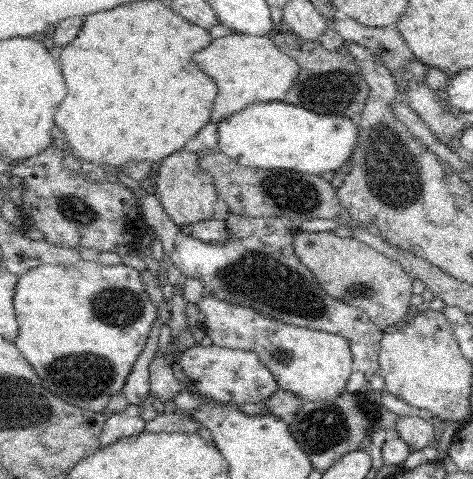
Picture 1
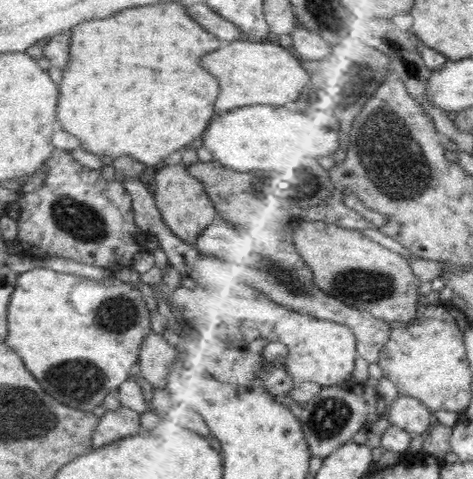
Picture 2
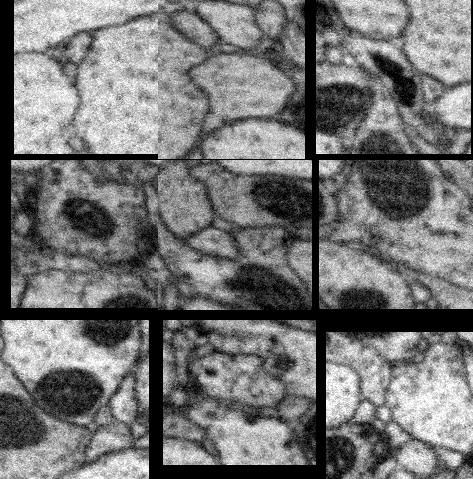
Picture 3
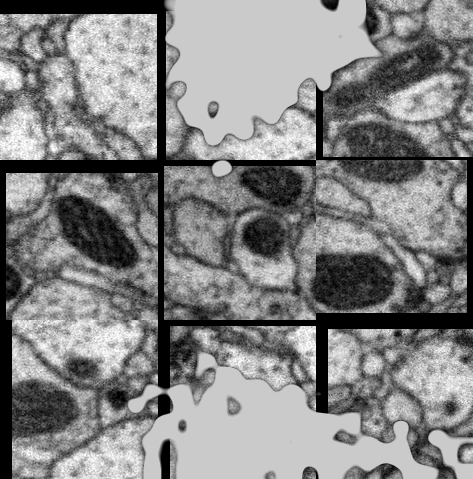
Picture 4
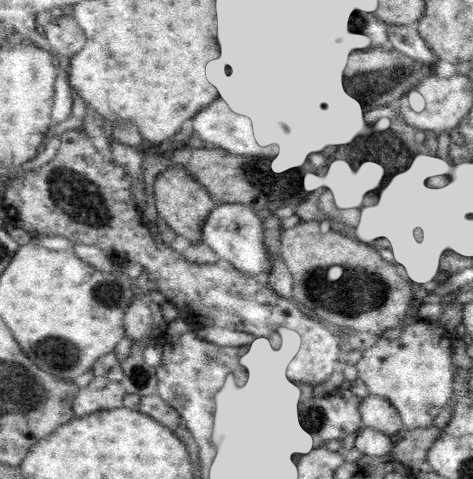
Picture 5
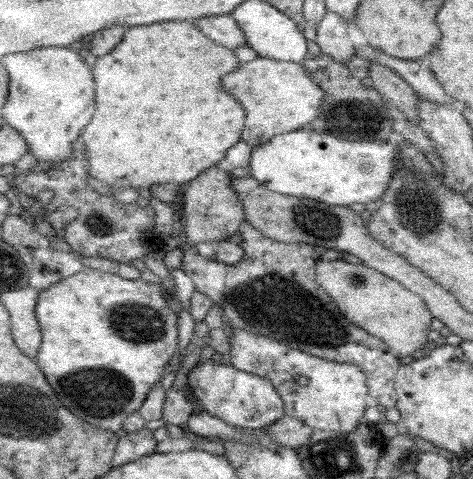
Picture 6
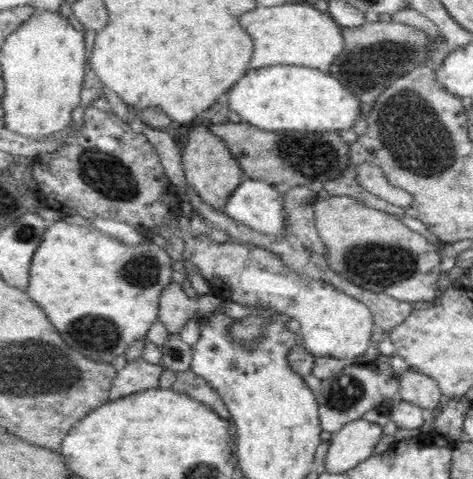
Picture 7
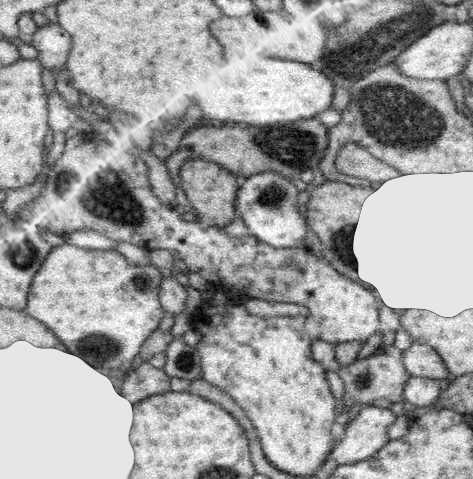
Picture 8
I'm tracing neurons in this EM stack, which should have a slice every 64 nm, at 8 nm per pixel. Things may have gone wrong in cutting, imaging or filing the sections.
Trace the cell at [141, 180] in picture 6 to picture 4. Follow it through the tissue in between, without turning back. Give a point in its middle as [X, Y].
[151, 61]

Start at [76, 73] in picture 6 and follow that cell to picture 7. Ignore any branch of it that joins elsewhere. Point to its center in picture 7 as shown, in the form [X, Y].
[43, 62]

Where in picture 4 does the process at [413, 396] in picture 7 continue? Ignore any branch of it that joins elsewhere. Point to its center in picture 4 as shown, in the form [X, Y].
[399, 408]

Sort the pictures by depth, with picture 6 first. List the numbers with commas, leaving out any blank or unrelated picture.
6, 1, 3, 2, 7, 5, 8, 4

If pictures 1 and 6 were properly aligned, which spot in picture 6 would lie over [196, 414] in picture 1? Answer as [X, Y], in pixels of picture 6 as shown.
[209, 435]

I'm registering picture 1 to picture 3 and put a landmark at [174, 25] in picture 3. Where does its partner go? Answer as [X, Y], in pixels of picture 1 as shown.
[183, 8]

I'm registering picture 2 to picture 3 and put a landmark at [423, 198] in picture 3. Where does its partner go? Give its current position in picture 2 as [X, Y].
[424, 181]

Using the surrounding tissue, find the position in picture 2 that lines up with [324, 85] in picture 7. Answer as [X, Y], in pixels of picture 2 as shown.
[296, 123]

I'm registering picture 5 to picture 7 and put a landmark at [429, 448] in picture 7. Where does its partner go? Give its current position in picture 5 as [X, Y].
[392, 478]

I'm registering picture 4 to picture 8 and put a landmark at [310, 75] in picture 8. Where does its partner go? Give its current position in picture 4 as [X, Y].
[308, 122]

